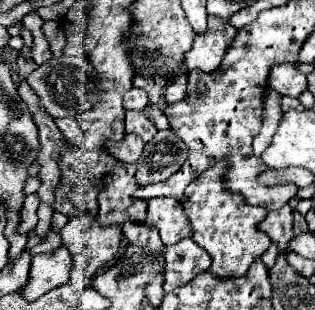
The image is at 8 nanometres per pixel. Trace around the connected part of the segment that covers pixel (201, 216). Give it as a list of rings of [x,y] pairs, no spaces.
[[[220,159],[186,187],[180,205],[194,229],[192,239],[212,257],[210,271],[218,277],[238,277],[244,275],[252,261],[270,245],[270,237],[258,229],[258,223],[266,217],[268,209],[264,205],[248,205],[242,195],[230,193],[226,189],[226,171],[228,159]]]

